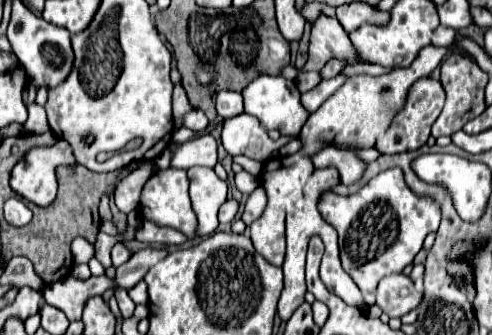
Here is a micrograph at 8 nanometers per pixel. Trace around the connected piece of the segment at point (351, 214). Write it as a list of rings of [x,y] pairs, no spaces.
[[[391,167],[375,175],[361,191],[353,195],[323,195],[319,211],[323,219],[337,229],[343,269],[363,293],[375,291],[383,275],[401,273],[411,263],[424,263],[427,250],[421,249],[423,239],[425,235],[437,231],[441,219],[439,207],[431,199],[417,197],[405,185],[403,171],[399,167]]]

